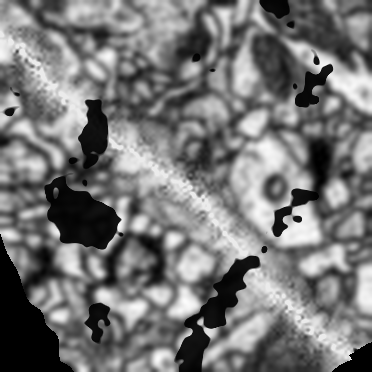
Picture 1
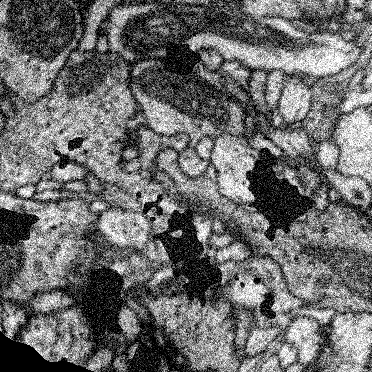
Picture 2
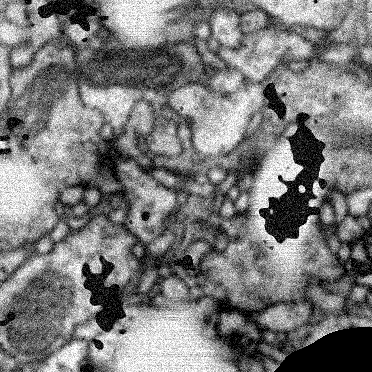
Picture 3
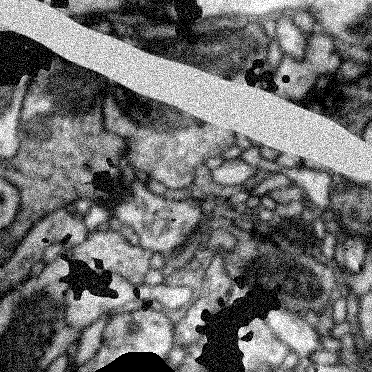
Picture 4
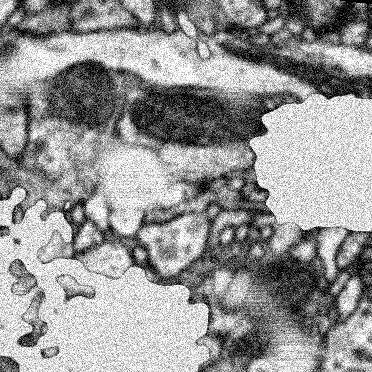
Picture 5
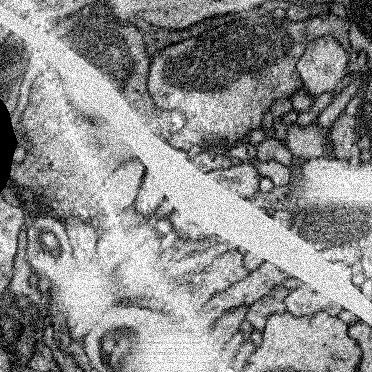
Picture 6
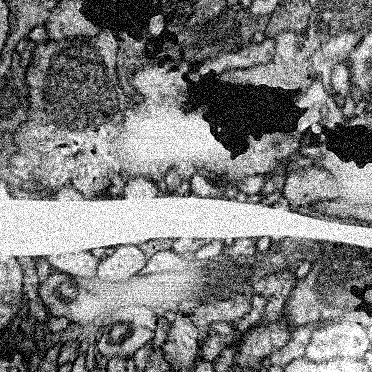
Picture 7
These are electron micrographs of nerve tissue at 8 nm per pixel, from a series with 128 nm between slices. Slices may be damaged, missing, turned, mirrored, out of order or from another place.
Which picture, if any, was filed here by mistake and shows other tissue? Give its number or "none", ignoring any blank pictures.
none

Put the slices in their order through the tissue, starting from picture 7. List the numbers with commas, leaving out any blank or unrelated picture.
7, 6, 5, 4, 3, 2, 1

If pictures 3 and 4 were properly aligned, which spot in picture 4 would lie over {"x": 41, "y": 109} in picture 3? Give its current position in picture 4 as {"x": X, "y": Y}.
{"x": 58, "y": 124}

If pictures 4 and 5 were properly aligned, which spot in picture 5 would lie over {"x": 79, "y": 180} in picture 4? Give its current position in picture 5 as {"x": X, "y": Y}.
{"x": 79, "y": 198}

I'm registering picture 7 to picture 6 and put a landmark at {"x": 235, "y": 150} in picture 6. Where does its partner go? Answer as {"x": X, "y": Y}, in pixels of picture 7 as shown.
{"x": 230, "y": 189}

